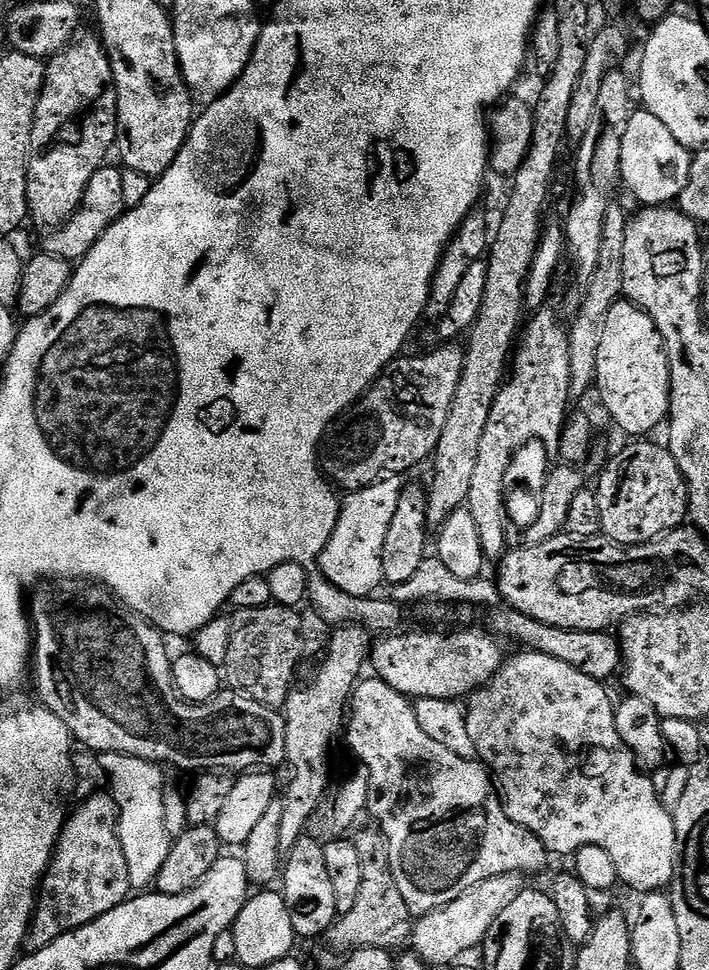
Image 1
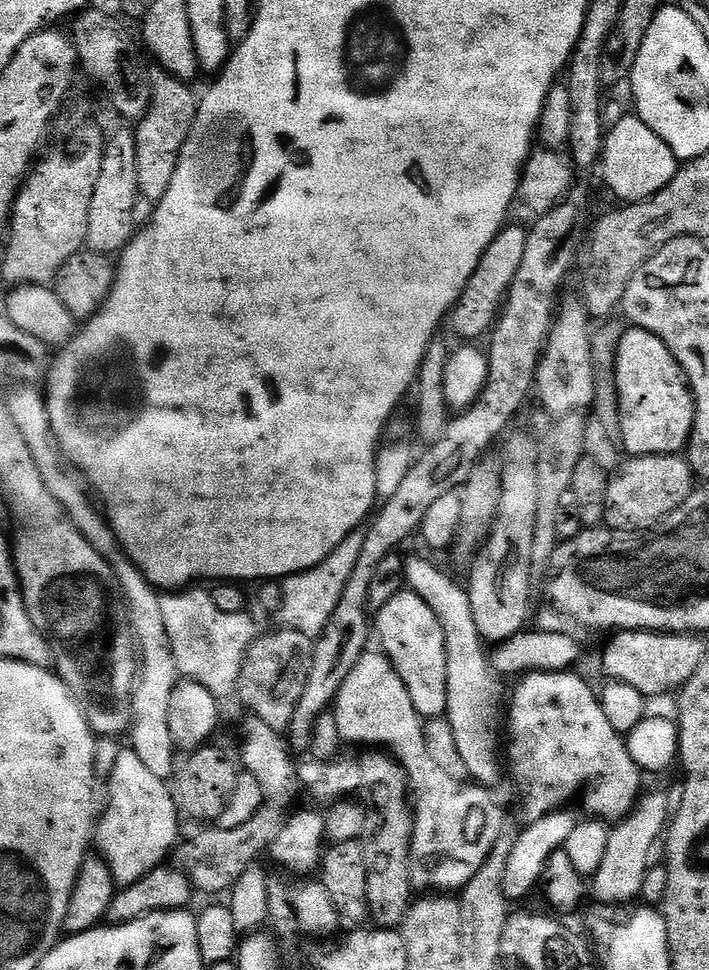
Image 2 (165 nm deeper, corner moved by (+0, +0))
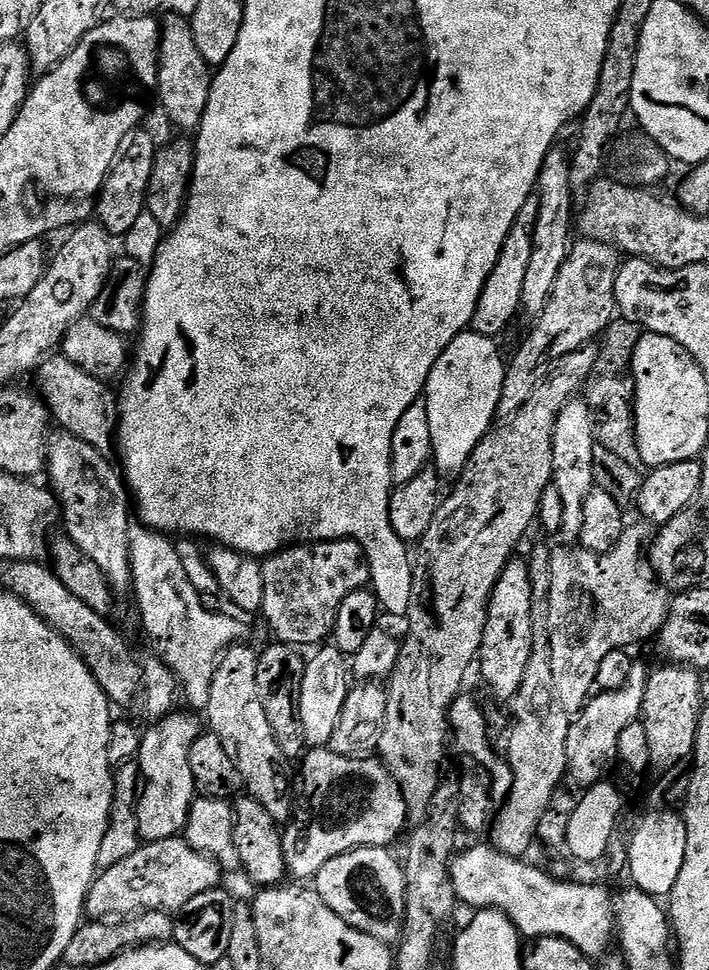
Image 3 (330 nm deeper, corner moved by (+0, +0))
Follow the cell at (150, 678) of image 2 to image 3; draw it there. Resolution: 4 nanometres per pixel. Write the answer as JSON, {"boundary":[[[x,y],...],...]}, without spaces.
{"boundary":[[[60,434],[48,445],[46,476],[52,479],[50,488],[58,501],[59,511],[64,511],[63,531],[80,547],[82,554],[91,558],[98,565],[98,570],[106,574],[112,588],[124,594],[132,587],[132,532],[128,528],[130,493],[117,465],[115,468],[112,462],[77,436]]]}

